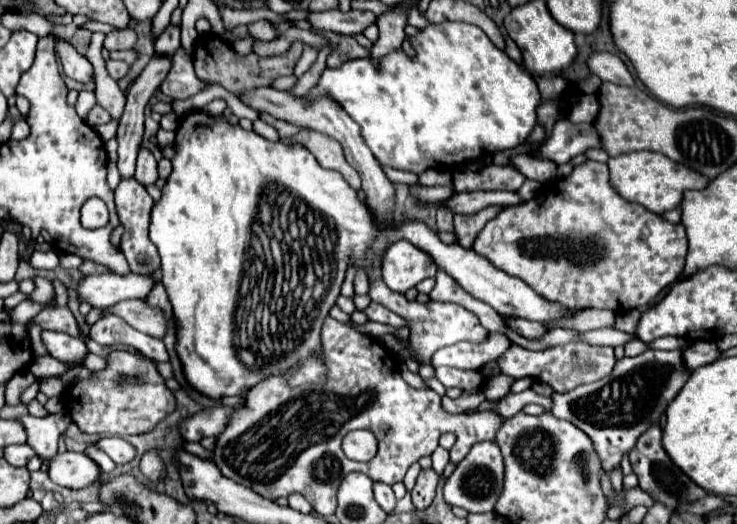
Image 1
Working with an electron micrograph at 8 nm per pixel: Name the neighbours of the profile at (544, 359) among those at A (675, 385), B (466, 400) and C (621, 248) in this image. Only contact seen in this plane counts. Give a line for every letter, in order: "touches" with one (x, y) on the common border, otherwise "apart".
A: touches (587, 383)
B: apart
C: apart

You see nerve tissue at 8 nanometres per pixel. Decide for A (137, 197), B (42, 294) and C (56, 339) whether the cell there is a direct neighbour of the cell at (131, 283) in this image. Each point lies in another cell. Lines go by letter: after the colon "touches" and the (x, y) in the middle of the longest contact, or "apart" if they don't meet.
A: touches (140, 273)
B: apart
C: apart

